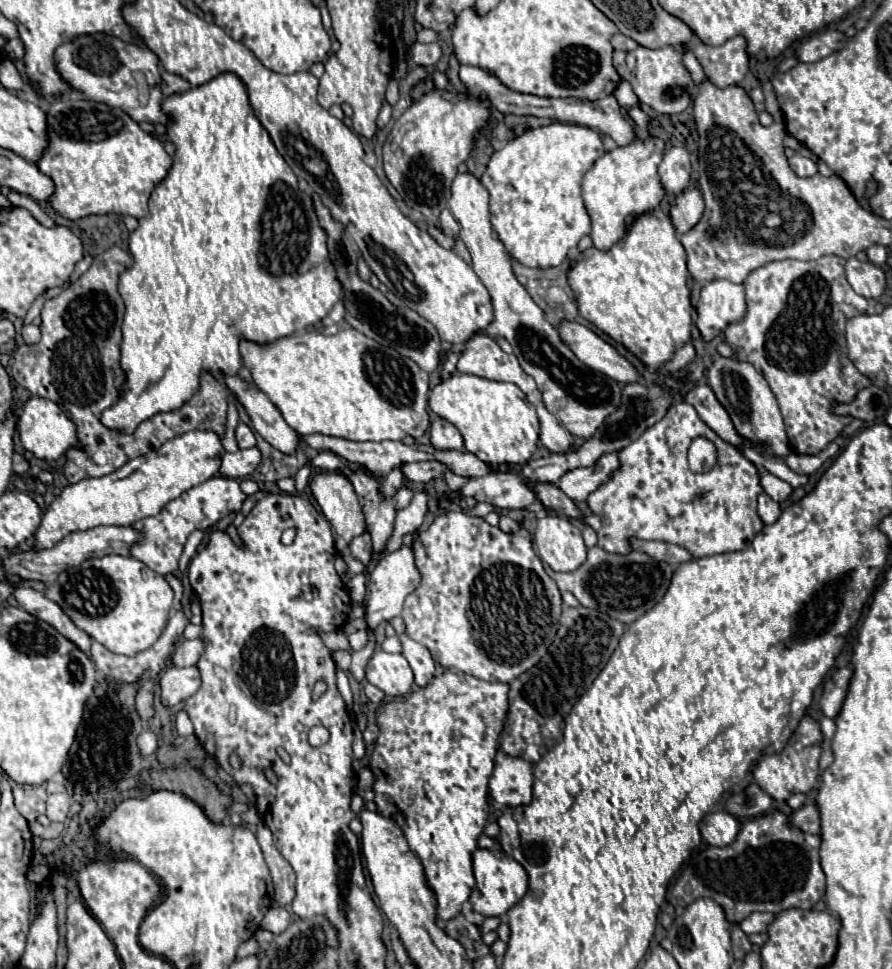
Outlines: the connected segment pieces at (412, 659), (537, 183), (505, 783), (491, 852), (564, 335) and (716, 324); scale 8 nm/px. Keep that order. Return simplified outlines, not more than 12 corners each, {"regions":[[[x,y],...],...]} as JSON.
{"regions":[[[401,635],[403,657],[415,683],[425,687],[435,675],[429,649]],[[527,129],[481,183],[511,257],[557,267],[591,233],[597,131]],[[503,757],[489,779],[503,807],[531,803],[533,771],[521,757]],[[475,849],[473,911],[507,913],[527,891],[525,869],[499,849]],[[561,321],[563,343],[593,371],[619,383],[635,367],[589,327]],[[705,283],[697,327],[709,343],[747,311],[745,287]]]}

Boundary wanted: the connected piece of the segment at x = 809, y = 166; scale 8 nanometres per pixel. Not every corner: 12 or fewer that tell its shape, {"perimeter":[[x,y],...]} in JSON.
{"perimeter":[[799,153],[789,157],[789,167],[799,177],[817,173],[817,165]]}

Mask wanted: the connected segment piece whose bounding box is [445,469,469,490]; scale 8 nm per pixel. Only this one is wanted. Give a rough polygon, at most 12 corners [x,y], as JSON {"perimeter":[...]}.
{"perimeter":[[445,471],[445,483],[451,490],[459,490],[469,477],[459,477]]}

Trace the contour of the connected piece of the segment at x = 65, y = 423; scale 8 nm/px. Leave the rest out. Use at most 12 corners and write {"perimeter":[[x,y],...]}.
{"perimeter":[[29,397],[17,421],[23,447],[45,461],[77,443],[55,401]]}

